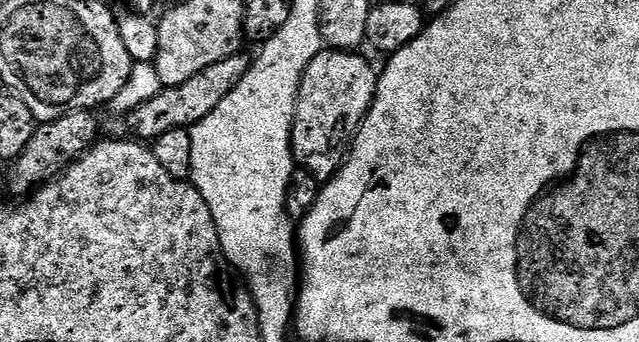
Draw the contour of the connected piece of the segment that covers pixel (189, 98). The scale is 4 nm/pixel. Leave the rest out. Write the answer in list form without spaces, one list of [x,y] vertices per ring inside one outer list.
[[[241,51],[230,55],[230,59],[222,59],[222,63],[206,67],[206,71],[198,71],[198,75],[194,75],[194,79],[186,79],[186,83],[161,88],[160,93],[154,95],[154,99],[142,103],[142,107],[127,114],[126,121],[129,127],[137,133],[133,134],[151,143],[157,137],[166,135],[166,131],[191,130],[193,125],[206,119],[206,115],[210,115],[210,111],[214,111],[214,107],[218,107],[218,103],[222,103],[222,99],[226,99],[226,95],[230,95],[230,91],[234,91],[238,83],[242,83],[242,75],[246,75],[246,71],[253,63],[253,58],[247,57],[246,53]]]

